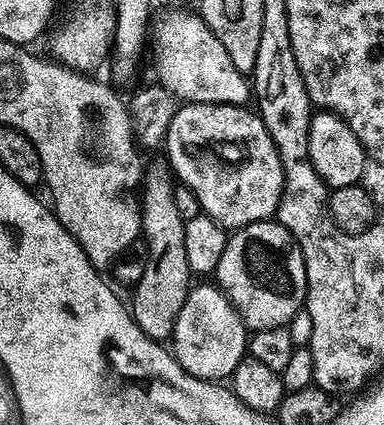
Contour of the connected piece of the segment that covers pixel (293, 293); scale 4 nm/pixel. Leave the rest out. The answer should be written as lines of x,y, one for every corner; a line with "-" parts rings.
275,220
251,222
248,226
239,227
229,237
226,252
222,252
222,260
218,260
214,282
240,314
247,329
252,332
262,328
287,326
288,321
305,305
308,297
306,264
302,252
294,236
290,236
288,229

